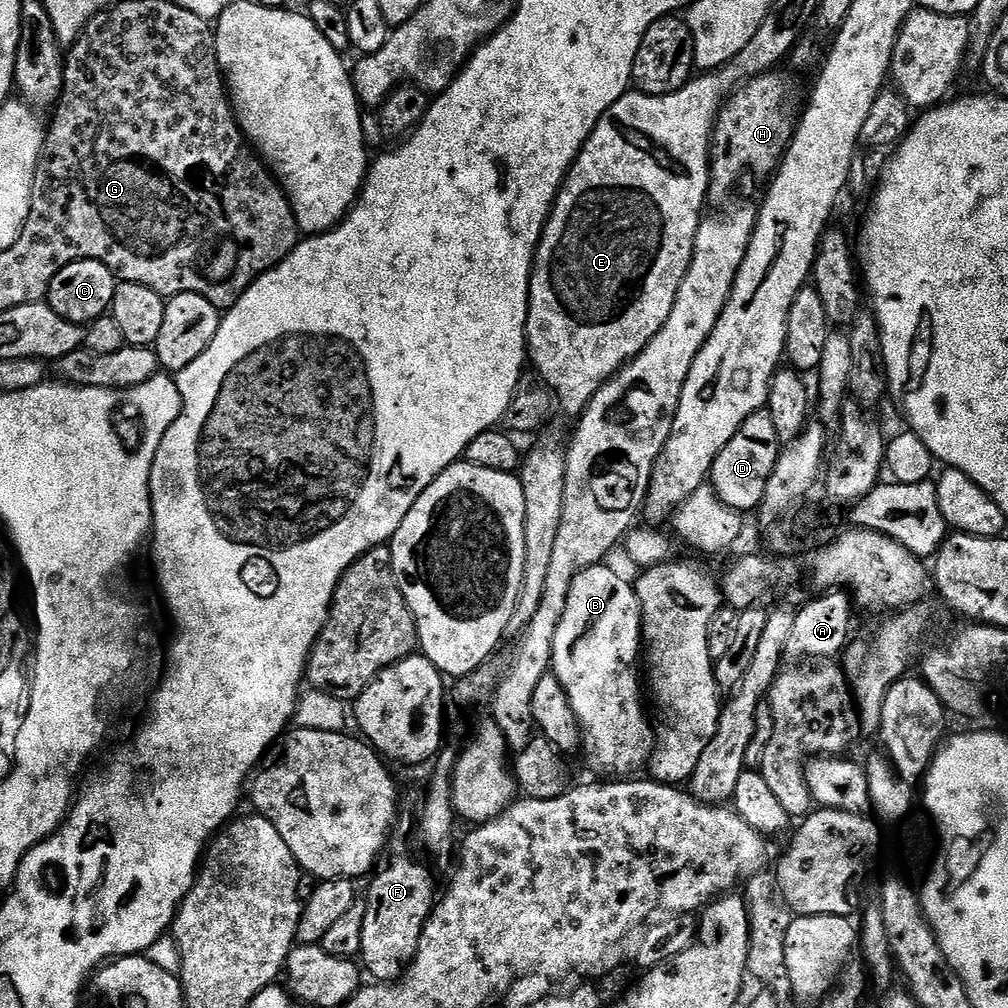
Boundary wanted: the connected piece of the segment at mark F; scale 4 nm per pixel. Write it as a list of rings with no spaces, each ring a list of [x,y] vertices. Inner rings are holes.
[[[396,856],[385,868],[377,867],[368,882],[368,897],[362,900],[366,906],[366,918],[362,921],[362,946],[358,960],[363,971],[372,975],[373,981],[395,982],[416,959],[418,942],[438,892],[432,889],[431,874],[408,856]]]

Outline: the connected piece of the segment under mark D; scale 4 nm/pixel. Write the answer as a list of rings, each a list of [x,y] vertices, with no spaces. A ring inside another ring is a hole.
[[[761,410],[750,414],[750,418],[742,422],[738,434],[734,434],[734,438],[730,438],[726,446],[722,446],[722,454],[718,454],[712,467],[710,483],[722,498],[722,502],[726,502],[726,506],[730,506],[738,513],[755,513],[763,502],[766,484],[770,481],[781,449],[778,433],[774,430],[774,421],[768,411]]]

